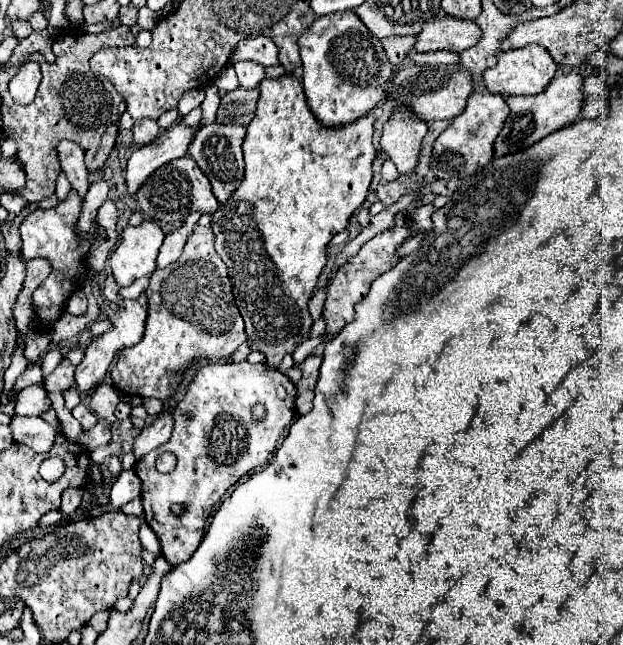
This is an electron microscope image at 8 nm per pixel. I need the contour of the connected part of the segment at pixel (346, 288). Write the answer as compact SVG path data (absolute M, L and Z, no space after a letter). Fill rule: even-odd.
M391 227L379 235L375 235L373 239L369 239L367 243L363 243L363 247L359 249L357 255L349 257L349 261L339 267L339 271L333 275L333 279L327 285L327 299L325 299L325 307L323 307L323 319L325 319L325 335L329 335L329 339L333 339L347 323L351 323L355 319L355 305L359 301L365 299L365 295L369 293L371 283L383 275L385 271L389 271L391 267L395 267L395 263L401 259L397 255L397 249L411 237L411 229L405 227Z

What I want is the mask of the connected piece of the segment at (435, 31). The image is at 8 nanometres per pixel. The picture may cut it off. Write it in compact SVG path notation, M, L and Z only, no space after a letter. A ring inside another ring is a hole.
M455 17L431 19L417 35L413 51L429 53L429 51L447 49L453 53L461 53L473 47L479 41L479 37L481 29L475 25L475 21L461 21Z

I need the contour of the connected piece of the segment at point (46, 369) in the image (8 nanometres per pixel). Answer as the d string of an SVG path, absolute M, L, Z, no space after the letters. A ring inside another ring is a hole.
M53 347L51 351L47 351L45 353L45 357L43 357L43 363L41 363L41 367L43 367L43 379L61 363L61 359L63 359L63 355L61 355L61 351L57 349L57 347Z

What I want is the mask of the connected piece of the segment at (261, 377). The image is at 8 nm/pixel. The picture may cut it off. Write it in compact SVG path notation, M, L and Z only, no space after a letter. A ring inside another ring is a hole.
M203 363L197 369L185 399L171 411L175 417L171 439L135 465L135 471L143 481L141 501L145 521L159 537L161 553L171 565L179 565L195 553L213 505L225 497L229 487L243 475L259 471L269 461L277 447L277 439L297 415L295 397L297 393L291 379L277 369L269 369L267 363ZM259 403L265 407L267 415L255 421L253 407ZM165 451L171 451L177 457L175 471L167 475L155 469L155 459ZM173 503L183 503L187 507L185 515L173 515Z

